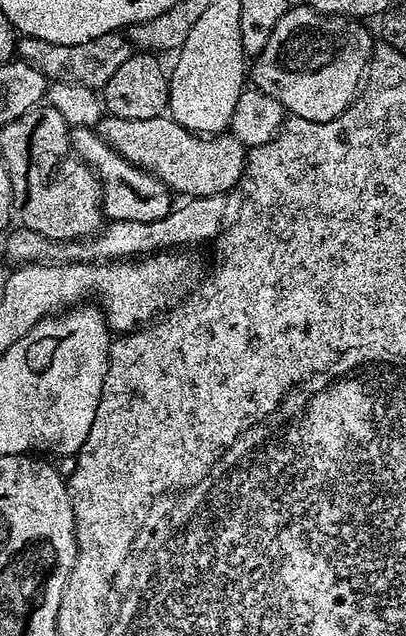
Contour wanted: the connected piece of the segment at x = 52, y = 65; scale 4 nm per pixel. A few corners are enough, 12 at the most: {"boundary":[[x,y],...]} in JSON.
{"boundary":[[126,34],[77,45],[23,37],[22,62],[51,83],[101,89],[133,54]]}

